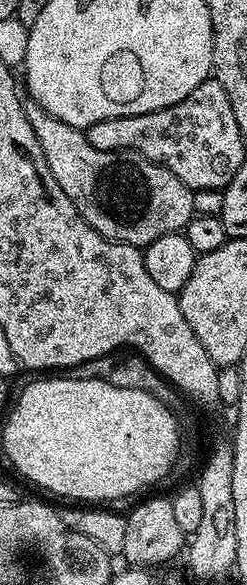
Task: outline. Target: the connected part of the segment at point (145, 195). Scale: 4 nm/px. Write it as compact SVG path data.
M27 101L25 108L56 184L60 184L64 196L72 200L84 221L109 242L145 248L162 236L185 231L195 217L190 187L168 168L157 166L136 153L100 152L88 144L83 131L56 120L37 102Z

